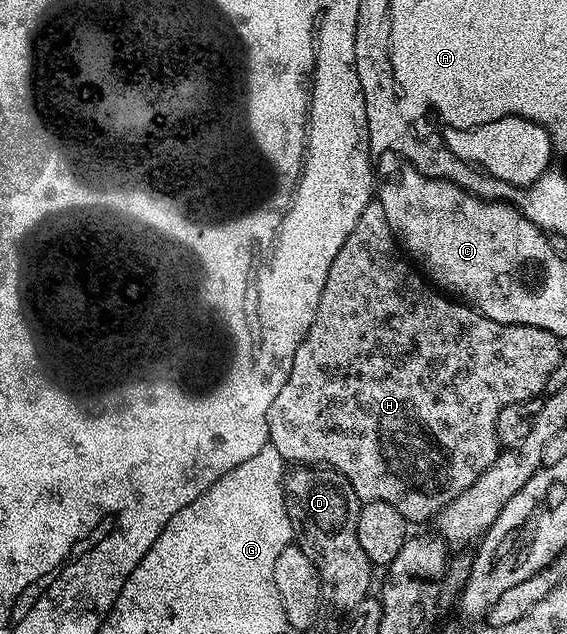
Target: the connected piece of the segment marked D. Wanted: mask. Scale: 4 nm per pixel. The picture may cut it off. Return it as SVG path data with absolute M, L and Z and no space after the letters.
M295 466L284 475L283 497L287 503L287 513L291 519L292 529L297 533L298 539L305 545L306 551L315 561L315 569L319 575L319 594L324 605L336 608L339 612L350 614L361 601L368 599L371 588L371 560L361 550L361 542L357 542L357 518L359 508L347 508L349 489L342 476L334 470L324 471L315 466Z

